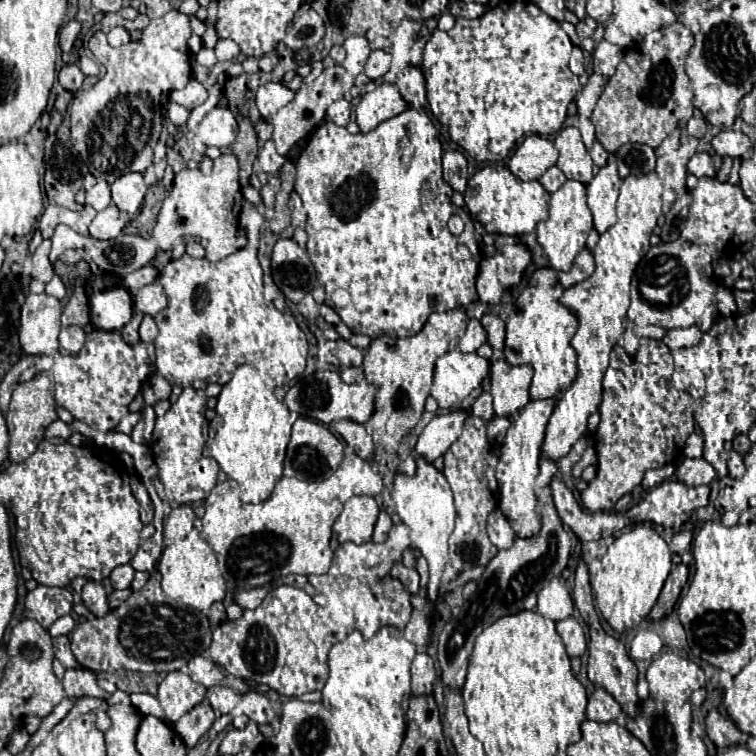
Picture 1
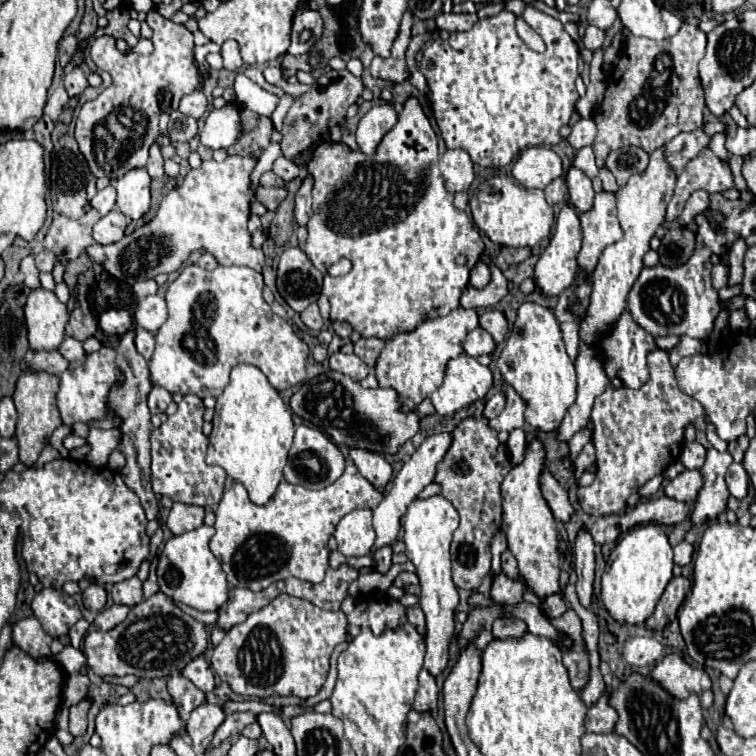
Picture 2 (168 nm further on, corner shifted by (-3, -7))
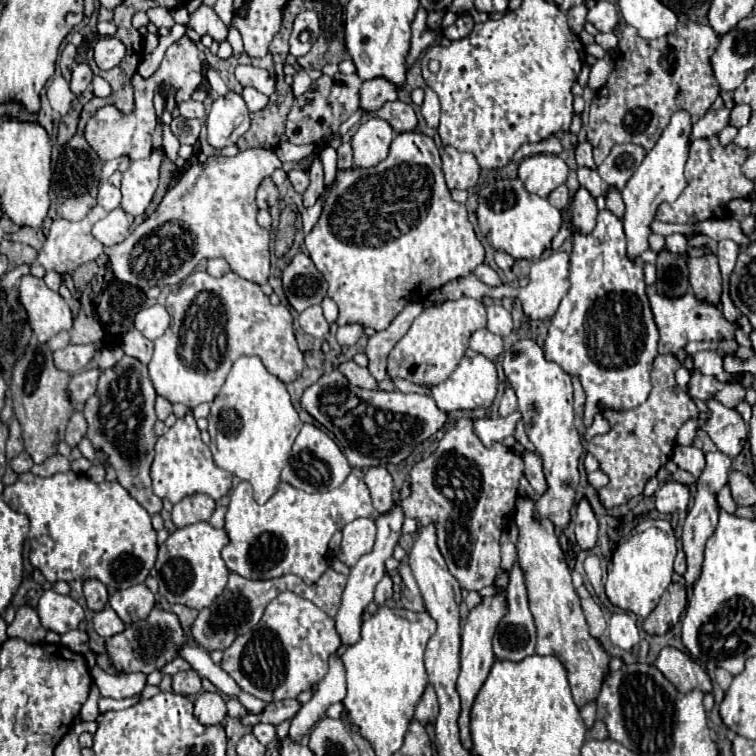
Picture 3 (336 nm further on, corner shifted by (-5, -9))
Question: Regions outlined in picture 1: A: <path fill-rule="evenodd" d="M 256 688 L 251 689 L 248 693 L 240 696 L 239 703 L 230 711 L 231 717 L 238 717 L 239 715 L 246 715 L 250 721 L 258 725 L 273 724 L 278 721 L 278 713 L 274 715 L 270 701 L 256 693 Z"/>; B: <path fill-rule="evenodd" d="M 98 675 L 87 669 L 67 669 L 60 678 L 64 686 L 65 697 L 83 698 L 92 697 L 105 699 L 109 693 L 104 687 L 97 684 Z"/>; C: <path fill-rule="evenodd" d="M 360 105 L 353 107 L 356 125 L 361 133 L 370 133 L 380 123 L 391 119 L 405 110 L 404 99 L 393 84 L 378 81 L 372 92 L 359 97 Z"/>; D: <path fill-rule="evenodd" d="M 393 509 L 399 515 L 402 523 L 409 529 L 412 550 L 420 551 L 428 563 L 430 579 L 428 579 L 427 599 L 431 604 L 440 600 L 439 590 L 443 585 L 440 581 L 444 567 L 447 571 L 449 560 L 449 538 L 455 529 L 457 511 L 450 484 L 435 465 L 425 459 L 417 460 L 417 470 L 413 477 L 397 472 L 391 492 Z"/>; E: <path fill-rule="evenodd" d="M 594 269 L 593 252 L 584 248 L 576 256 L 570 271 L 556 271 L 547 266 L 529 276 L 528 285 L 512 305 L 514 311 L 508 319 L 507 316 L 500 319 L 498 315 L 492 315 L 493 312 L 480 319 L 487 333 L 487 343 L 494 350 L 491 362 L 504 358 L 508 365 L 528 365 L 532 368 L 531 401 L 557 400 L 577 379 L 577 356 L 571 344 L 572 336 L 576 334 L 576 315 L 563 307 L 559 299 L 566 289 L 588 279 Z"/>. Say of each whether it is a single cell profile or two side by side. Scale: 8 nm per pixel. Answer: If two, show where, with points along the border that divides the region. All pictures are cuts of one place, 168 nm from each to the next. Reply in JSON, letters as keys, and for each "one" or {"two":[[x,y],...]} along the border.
{"A":"one","B":"one","C":"one","D":"one","E":{"two":[[504,319],[504,338],[503,357]]}}

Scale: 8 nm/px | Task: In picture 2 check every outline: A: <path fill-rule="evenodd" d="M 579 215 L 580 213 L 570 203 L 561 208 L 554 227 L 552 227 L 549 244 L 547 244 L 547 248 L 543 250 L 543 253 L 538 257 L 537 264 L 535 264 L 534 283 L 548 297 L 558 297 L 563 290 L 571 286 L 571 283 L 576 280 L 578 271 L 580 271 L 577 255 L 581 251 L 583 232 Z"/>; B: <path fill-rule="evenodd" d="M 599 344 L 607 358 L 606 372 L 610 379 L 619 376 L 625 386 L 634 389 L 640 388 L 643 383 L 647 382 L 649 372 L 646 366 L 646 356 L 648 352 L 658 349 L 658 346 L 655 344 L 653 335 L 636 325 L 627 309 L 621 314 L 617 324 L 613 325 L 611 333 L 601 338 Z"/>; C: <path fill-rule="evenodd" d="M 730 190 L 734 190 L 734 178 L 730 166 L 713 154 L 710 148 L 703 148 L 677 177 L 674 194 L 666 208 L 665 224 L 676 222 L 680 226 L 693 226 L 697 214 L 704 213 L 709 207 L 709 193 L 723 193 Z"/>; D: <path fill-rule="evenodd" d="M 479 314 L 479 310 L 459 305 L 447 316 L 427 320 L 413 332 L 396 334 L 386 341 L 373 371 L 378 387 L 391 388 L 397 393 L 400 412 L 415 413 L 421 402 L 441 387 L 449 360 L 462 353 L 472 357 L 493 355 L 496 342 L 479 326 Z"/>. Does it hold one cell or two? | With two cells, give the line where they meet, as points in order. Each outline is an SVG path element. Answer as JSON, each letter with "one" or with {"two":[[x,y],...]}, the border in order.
{"A":"one","B":"one","C":{"two":[[708,193],[704,189],[696,189],[686,199],[676,222]]},"D":{"two":[[479,326],[475,327],[462,341],[464,352]]}}

